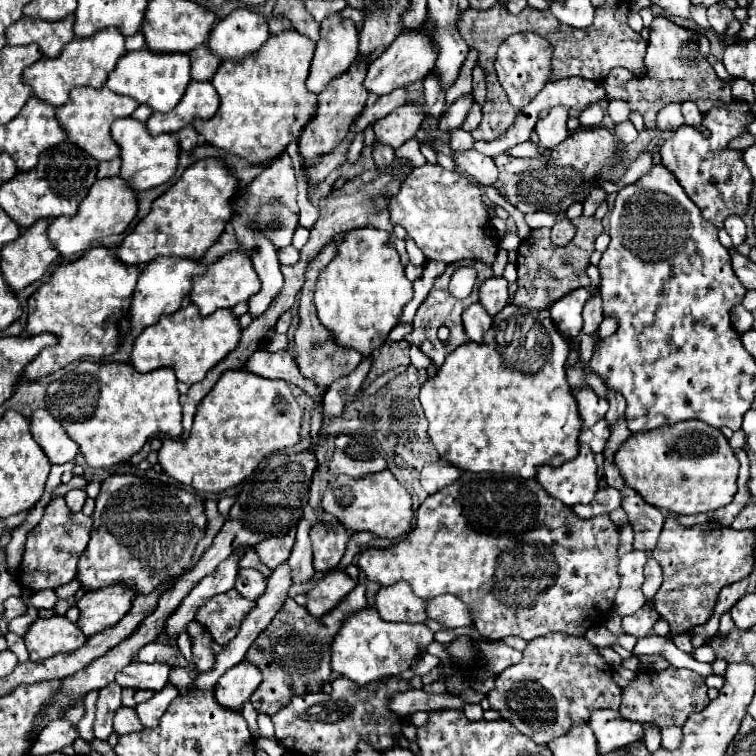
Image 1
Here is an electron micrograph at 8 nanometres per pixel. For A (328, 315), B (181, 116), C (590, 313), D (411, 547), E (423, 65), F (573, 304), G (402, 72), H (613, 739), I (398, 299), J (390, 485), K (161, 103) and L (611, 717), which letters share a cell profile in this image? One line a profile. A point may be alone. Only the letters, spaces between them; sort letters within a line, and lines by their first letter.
A I
B
C
D
E G
F
H L
J
K

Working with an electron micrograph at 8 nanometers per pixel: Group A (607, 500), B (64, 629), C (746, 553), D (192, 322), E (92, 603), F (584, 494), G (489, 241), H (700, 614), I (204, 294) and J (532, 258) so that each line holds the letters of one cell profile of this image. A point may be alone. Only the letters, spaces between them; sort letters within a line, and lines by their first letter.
A
B
C H
D
E
F
G
I
J

